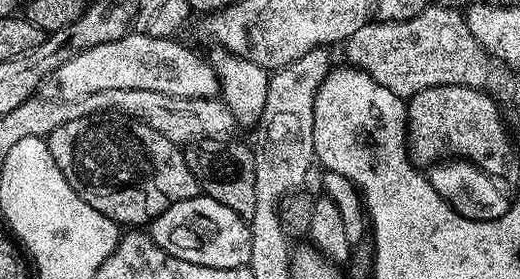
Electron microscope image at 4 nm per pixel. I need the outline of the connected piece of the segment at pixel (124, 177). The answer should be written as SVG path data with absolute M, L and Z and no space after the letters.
M100 114L73 118L73 122L57 126L46 141L47 148L53 154L53 162L57 162L61 174L65 174L65 182L69 182L69 186L73 186L73 190L77 190L77 194L93 206L93 210L101 210L105 218L114 220L120 226L150 225L152 219L169 210L169 206L200 195L200 182L193 170L189 170L183 148L169 142L165 134L157 134L157 130L149 130L149 126L127 116Z

